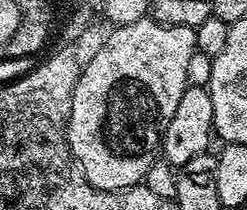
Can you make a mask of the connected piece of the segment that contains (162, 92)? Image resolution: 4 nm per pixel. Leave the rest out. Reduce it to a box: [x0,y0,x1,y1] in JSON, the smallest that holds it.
[67,17,197,191]

